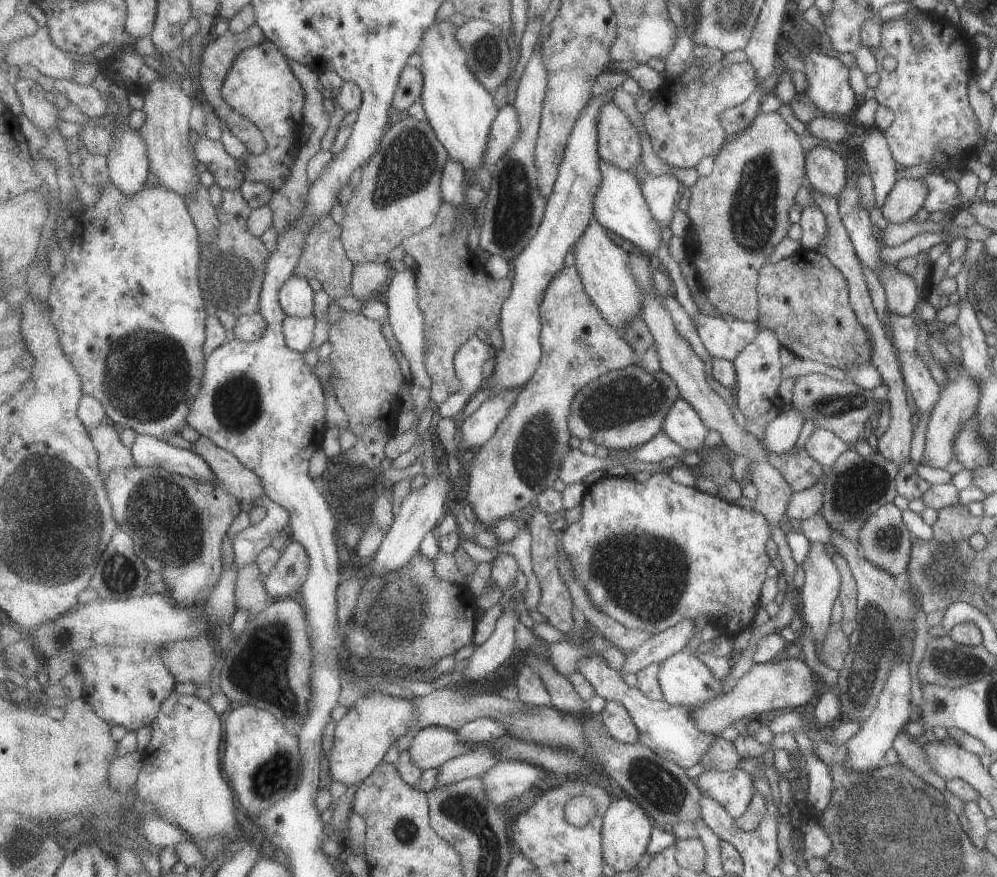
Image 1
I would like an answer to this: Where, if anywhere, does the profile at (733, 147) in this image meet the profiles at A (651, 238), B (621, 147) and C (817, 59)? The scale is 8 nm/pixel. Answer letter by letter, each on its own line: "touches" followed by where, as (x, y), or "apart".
A: apart
B: apart
C: apart

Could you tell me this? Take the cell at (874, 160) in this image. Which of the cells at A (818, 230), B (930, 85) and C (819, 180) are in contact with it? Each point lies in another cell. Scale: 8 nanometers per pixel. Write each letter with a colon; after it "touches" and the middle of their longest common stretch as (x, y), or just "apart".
A: apart
B: touches (888, 146)
C: apart

